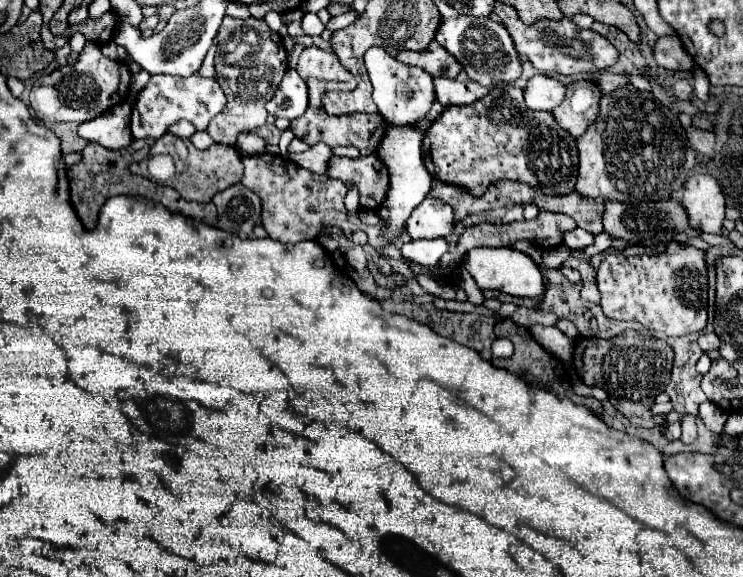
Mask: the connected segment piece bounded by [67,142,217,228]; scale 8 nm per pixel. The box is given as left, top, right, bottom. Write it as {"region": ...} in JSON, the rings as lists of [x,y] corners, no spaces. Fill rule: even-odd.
{"region":[[[87,142],[87,146],[81,152],[81,162],[73,164],[67,168],[67,176],[69,176],[69,194],[71,194],[71,204],[79,216],[79,220],[83,222],[85,228],[93,228],[97,224],[97,214],[99,208],[105,204],[107,198],[111,196],[119,196],[119,194],[127,194],[127,196],[139,196],[151,202],[161,202],[167,210],[171,212],[179,212],[183,216],[207,222],[207,224],[215,224],[217,222],[217,210],[213,204],[197,204],[197,202],[187,202],[181,200],[179,192],[171,186],[163,186],[163,190],[149,178],[143,176],[133,176],[129,172],[129,164],[143,160],[149,154],[149,148],[143,148],[139,152],[133,152],[131,148],[121,148],[121,150],[109,150],[97,142]]]}

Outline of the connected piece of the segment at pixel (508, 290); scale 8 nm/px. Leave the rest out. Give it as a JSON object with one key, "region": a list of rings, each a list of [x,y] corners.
{"region":[[[479,246],[473,248],[473,252],[467,252],[465,260],[463,260],[467,272],[475,278],[477,286],[481,290],[499,290],[505,294],[513,294],[513,296],[541,296],[543,294],[543,276],[535,264],[535,260],[513,248],[513,246],[501,246],[501,248],[491,248],[491,246]]]}

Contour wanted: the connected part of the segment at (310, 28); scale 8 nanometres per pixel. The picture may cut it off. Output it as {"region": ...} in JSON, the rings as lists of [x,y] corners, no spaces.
{"region":[[[305,12],[305,16],[303,16],[303,32],[305,32],[307,36],[319,36],[323,30],[325,30],[325,26],[323,26],[323,22],[317,18],[317,14]]]}

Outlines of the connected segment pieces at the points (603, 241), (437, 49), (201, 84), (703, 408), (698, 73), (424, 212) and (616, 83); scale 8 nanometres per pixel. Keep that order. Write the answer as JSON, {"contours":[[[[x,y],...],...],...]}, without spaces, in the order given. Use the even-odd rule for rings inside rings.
{"contours":[[[[607,232],[595,234],[595,244],[593,244],[593,246],[589,246],[589,248],[585,248],[585,250],[583,250],[583,254],[587,254],[589,258],[593,258],[595,254],[599,254],[599,252],[607,250],[607,248],[611,246],[611,242],[613,242],[613,238],[611,238]]],[[[433,40],[423,52],[399,52],[397,60],[409,66],[419,66],[433,78],[435,76],[455,78],[463,70],[463,66],[457,60],[453,60],[453,56],[441,44],[437,44],[437,40]]],[[[169,74],[151,76],[149,84],[139,92],[133,104],[131,132],[135,138],[161,138],[177,120],[189,120],[197,130],[207,130],[209,120],[225,108],[225,94],[215,78],[203,78],[199,74],[181,78]]],[[[703,402],[699,406],[699,418],[705,422],[705,426],[711,432],[719,434],[721,428],[723,428],[723,424],[725,424],[725,420],[727,420],[727,414],[721,408],[717,408],[713,402]]],[[[696,68],[693,71],[693,87],[694,93],[698,99],[706,102],[710,95],[710,82],[704,71]]],[[[425,198],[413,212],[407,224],[409,238],[441,238],[453,230],[453,210],[437,198]]],[[[601,72],[601,74],[597,74],[597,76],[593,78],[593,82],[599,86],[601,94],[609,94],[613,88],[619,88],[619,86],[629,84],[625,76],[613,74],[613,72]]]]}

